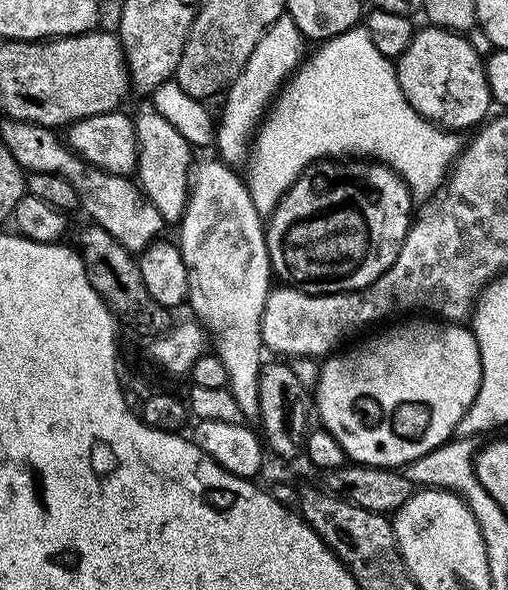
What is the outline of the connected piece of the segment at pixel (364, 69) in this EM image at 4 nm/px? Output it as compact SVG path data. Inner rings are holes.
M364 27L349 29L343 35L318 44L314 49L317 50L311 55L309 53L284 82L256 130L255 139L257 137L259 143L254 145L253 154L249 157L247 184L258 211L263 215L272 213L281 196L292 187L306 165L326 159L345 159L350 155L388 165L405 181L414 198L432 198L444 185L453 162L457 160L459 149L453 145L413 145L412 137L417 141L423 140L425 128L430 128L431 123L419 115L415 107L405 104L394 62L379 55L379 50L375 43L371 43L369 32ZM401 109L413 121L405 121Z

